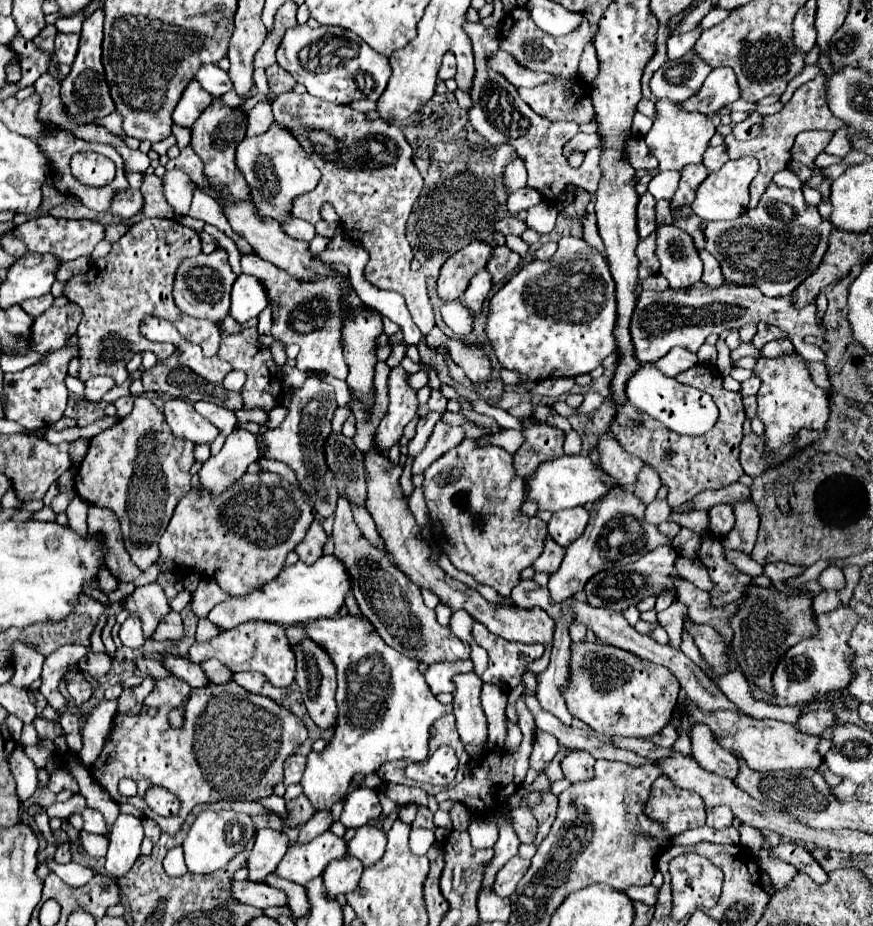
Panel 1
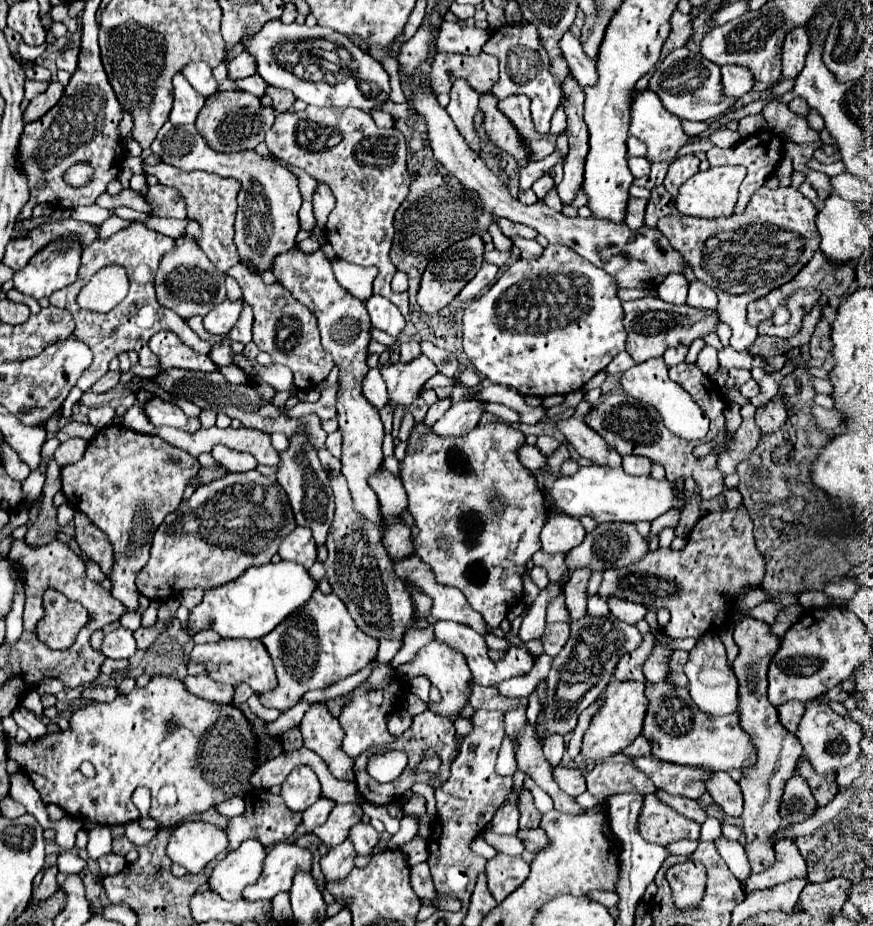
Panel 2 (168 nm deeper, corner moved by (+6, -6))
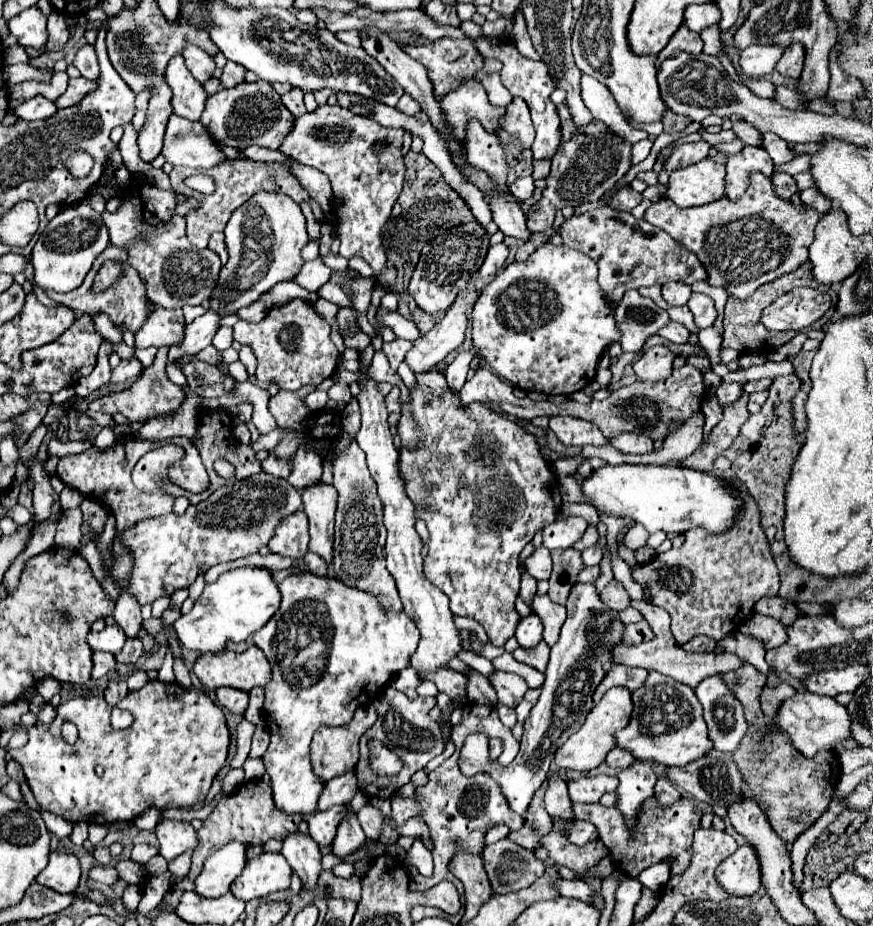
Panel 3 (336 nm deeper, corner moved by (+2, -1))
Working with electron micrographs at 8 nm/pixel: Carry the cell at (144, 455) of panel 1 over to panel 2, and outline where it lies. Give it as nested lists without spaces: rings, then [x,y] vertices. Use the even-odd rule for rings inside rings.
[[[108,426],[96,434],[94,440],[90,440],[86,454],[80,462],[68,464],[62,468],[62,492],[70,506],[84,512],[100,530],[104,530],[114,546],[114,570],[110,574],[112,580],[112,594],[118,598],[124,606],[134,612],[138,608],[138,590],[136,590],[136,574],[146,566],[150,558],[150,540],[162,524],[164,516],[174,512],[178,504],[182,502],[182,494],[186,484],[196,476],[200,470],[200,464],[196,458],[192,458],[186,450],[180,450],[168,442],[164,442],[160,436],[152,434],[140,434],[124,426]]]

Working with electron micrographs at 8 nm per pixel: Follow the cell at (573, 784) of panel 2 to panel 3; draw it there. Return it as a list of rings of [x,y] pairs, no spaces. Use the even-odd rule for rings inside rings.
[[[598,775],[598,777],[580,777],[578,781],[568,783],[572,803],[598,803],[602,793],[616,791],[618,777]]]

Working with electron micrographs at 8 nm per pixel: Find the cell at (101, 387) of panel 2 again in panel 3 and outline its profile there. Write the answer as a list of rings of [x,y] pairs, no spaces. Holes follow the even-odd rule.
[[[134,355],[134,357],[122,361],[116,369],[112,369],[112,381],[114,381],[114,383],[124,383],[124,381],[128,381],[128,379],[138,377],[140,371],[142,371],[142,363],[140,363],[138,357]]]

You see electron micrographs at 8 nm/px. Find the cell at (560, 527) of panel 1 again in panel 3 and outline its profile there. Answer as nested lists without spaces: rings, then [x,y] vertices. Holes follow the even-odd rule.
[[[566,517],[556,523],[544,527],[544,547],[552,549],[568,549],[572,547],[586,531],[588,523],[582,517]]]

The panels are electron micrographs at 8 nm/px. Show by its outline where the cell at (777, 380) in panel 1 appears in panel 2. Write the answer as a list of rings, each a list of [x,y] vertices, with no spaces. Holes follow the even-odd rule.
[[[774,396],[766,406],[756,408],[756,426],[764,432],[776,432],[782,428],[782,424],[786,422],[788,410],[786,410],[786,402],[782,400],[782,396]]]

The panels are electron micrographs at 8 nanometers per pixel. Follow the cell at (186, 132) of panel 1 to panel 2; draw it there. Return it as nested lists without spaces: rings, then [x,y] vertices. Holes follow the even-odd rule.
[[[166,122],[160,128],[150,148],[166,164],[174,164],[188,172],[206,170],[206,172],[214,172],[218,176],[234,178],[240,182],[242,188],[238,192],[238,214],[236,214],[236,224],[234,224],[236,228],[234,244],[240,252],[240,260],[250,260],[256,268],[270,270],[276,254],[282,254],[290,250],[292,246],[296,246],[294,238],[300,230],[298,210],[302,204],[302,194],[298,190],[298,176],[290,168],[280,164],[276,156],[264,158],[256,150],[220,154],[220,152],[214,152],[202,140],[194,124],[174,126],[172,122]]]

